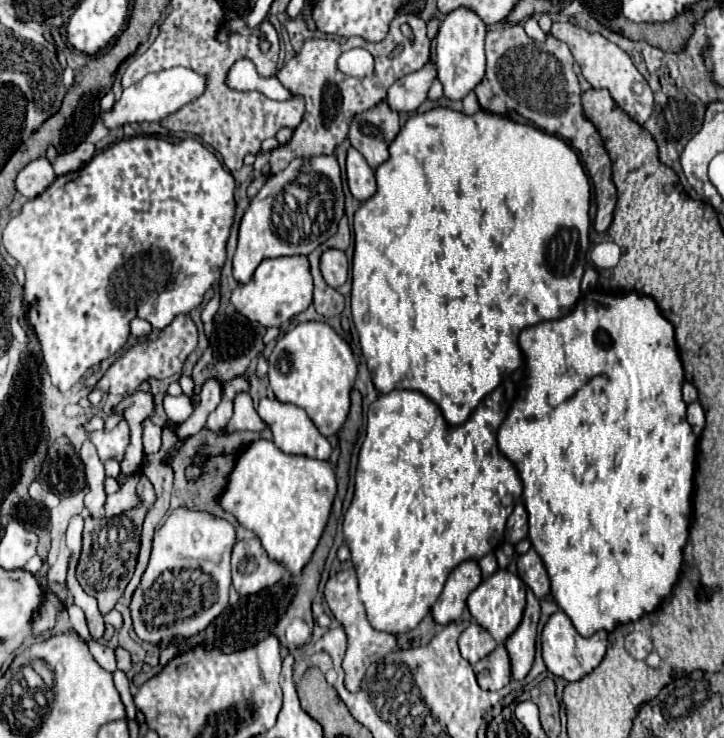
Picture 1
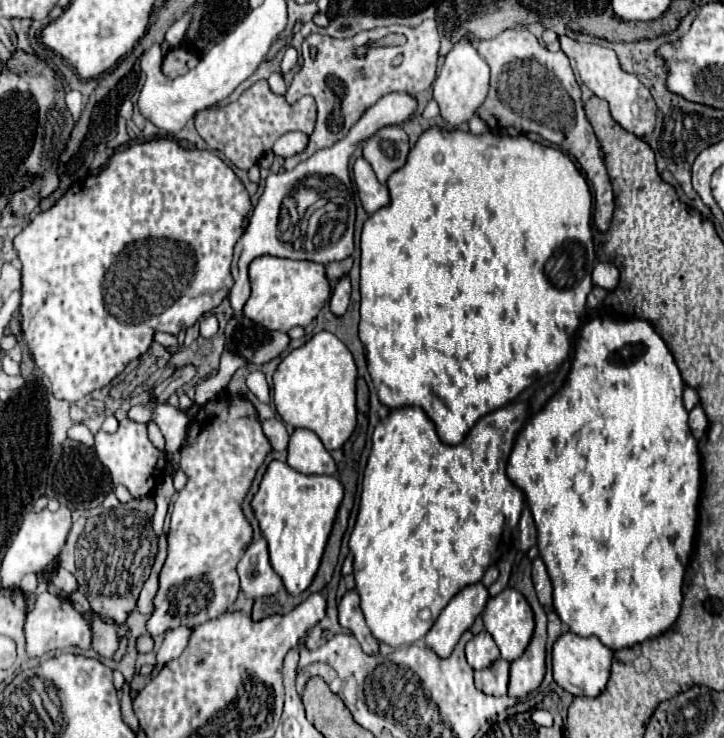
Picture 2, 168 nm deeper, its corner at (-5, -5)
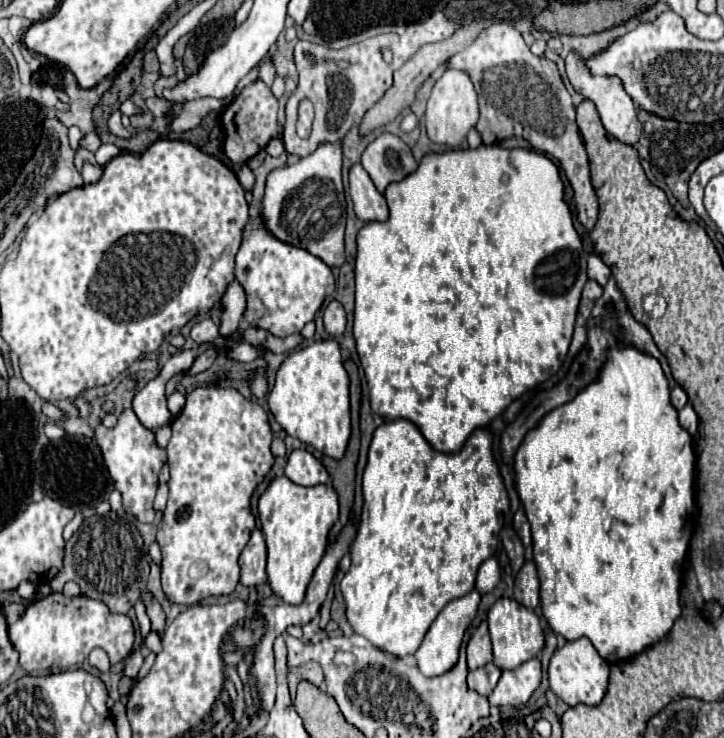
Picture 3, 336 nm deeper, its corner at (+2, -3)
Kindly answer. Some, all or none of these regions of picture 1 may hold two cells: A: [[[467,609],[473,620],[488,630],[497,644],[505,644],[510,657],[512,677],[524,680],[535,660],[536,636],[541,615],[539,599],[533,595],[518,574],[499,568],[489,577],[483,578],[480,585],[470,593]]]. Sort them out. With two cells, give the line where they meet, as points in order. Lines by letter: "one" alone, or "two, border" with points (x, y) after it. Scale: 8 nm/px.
A: two, border (528, 589), (521, 619), (515, 629), (505, 639), (505, 643)

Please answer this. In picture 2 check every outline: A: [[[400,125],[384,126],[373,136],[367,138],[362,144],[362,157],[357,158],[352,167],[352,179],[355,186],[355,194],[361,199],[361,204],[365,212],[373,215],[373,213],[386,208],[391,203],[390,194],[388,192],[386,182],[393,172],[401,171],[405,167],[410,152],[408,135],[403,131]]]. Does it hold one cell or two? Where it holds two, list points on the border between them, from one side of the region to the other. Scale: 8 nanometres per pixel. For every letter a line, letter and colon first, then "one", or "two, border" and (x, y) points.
A: two, border (361, 157), (368, 163), (376, 177), (385, 184)

